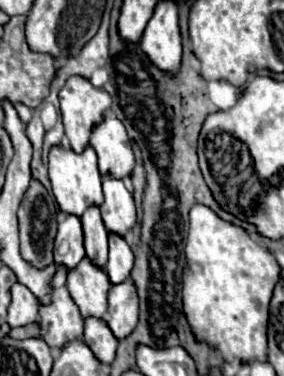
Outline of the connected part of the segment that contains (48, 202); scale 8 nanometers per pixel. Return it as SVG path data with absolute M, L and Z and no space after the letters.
M34 178L30 180L30 186L20 202L18 226L22 256L32 264L52 264L56 236L56 204L48 190Z

